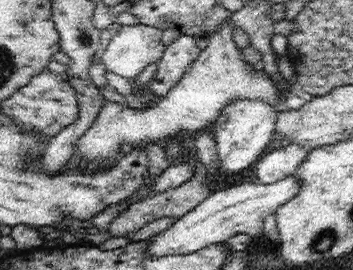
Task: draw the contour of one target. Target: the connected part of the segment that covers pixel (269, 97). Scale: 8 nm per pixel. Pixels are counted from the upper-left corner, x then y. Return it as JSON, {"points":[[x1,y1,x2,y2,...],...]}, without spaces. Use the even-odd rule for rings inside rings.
{"points":[[231,17,209,36,207,48,191,63,182,78,177,79,170,93,156,103,155,107,145,106,134,109,126,103,106,100,96,116,95,122,84,132,75,145,76,157,86,161,100,161,100,164,114,160,125,143,132,147,145,147,149,142,158,142,164,138,171,140,181,131,196,132,209,129,210,125,220,117,222,110,236,100,260,100,270,106,277,107,281,89,266,73,246,62,241,49,233,40]]}

